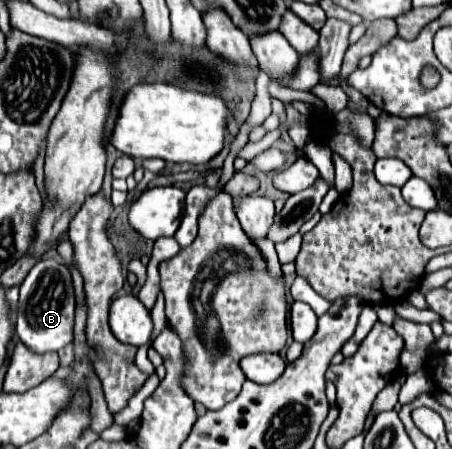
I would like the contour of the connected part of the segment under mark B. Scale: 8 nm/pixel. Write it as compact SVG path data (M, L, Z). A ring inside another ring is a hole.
M52 258L36 262L20 286L18 320L16 320L18 338L38 354L64 348L66 344L72 342L74 306L76 300L74 300L70 270Z

